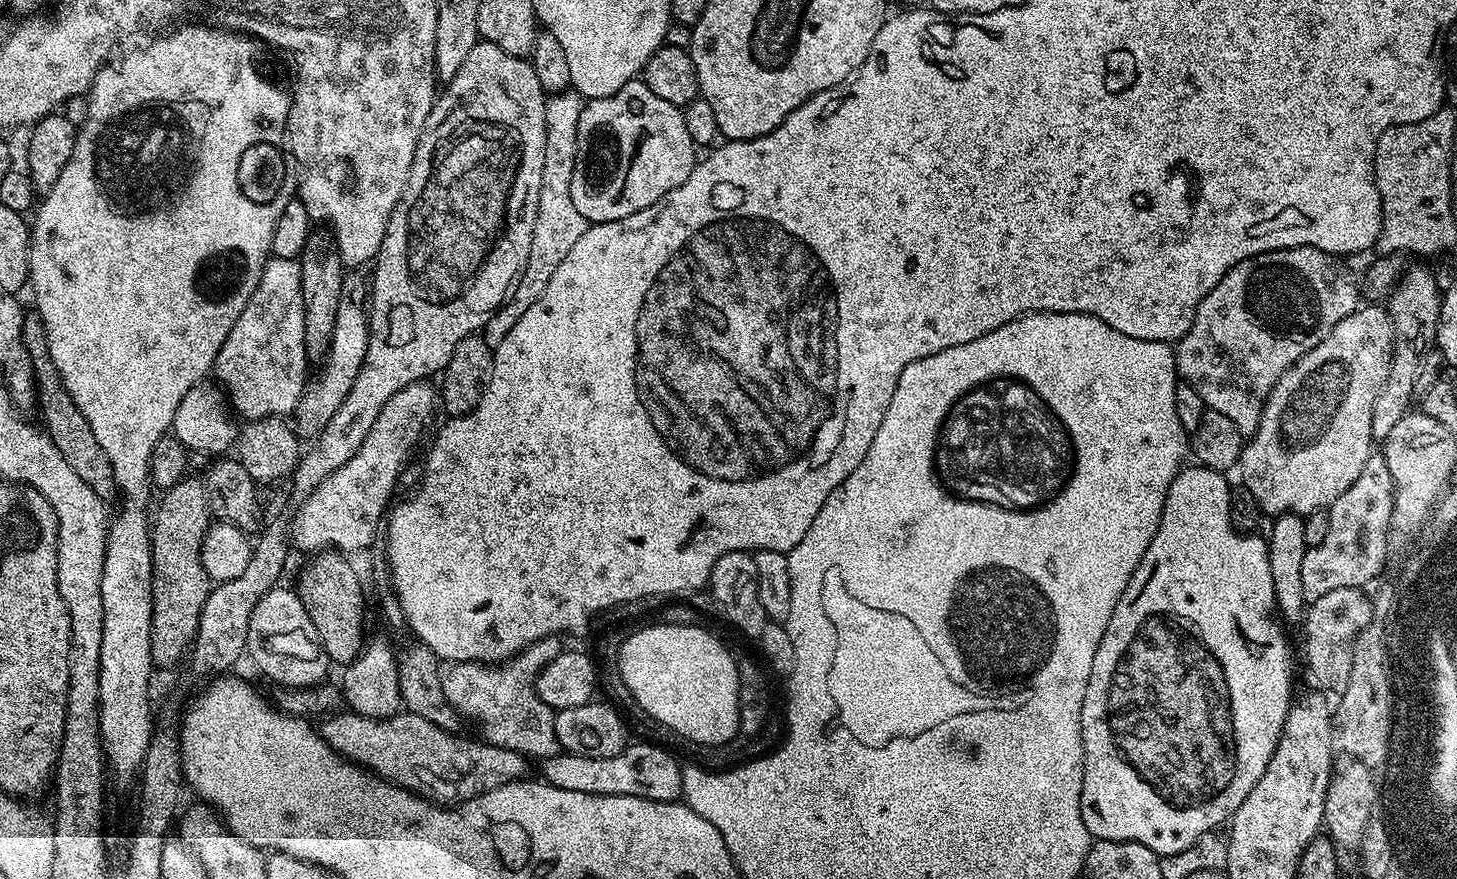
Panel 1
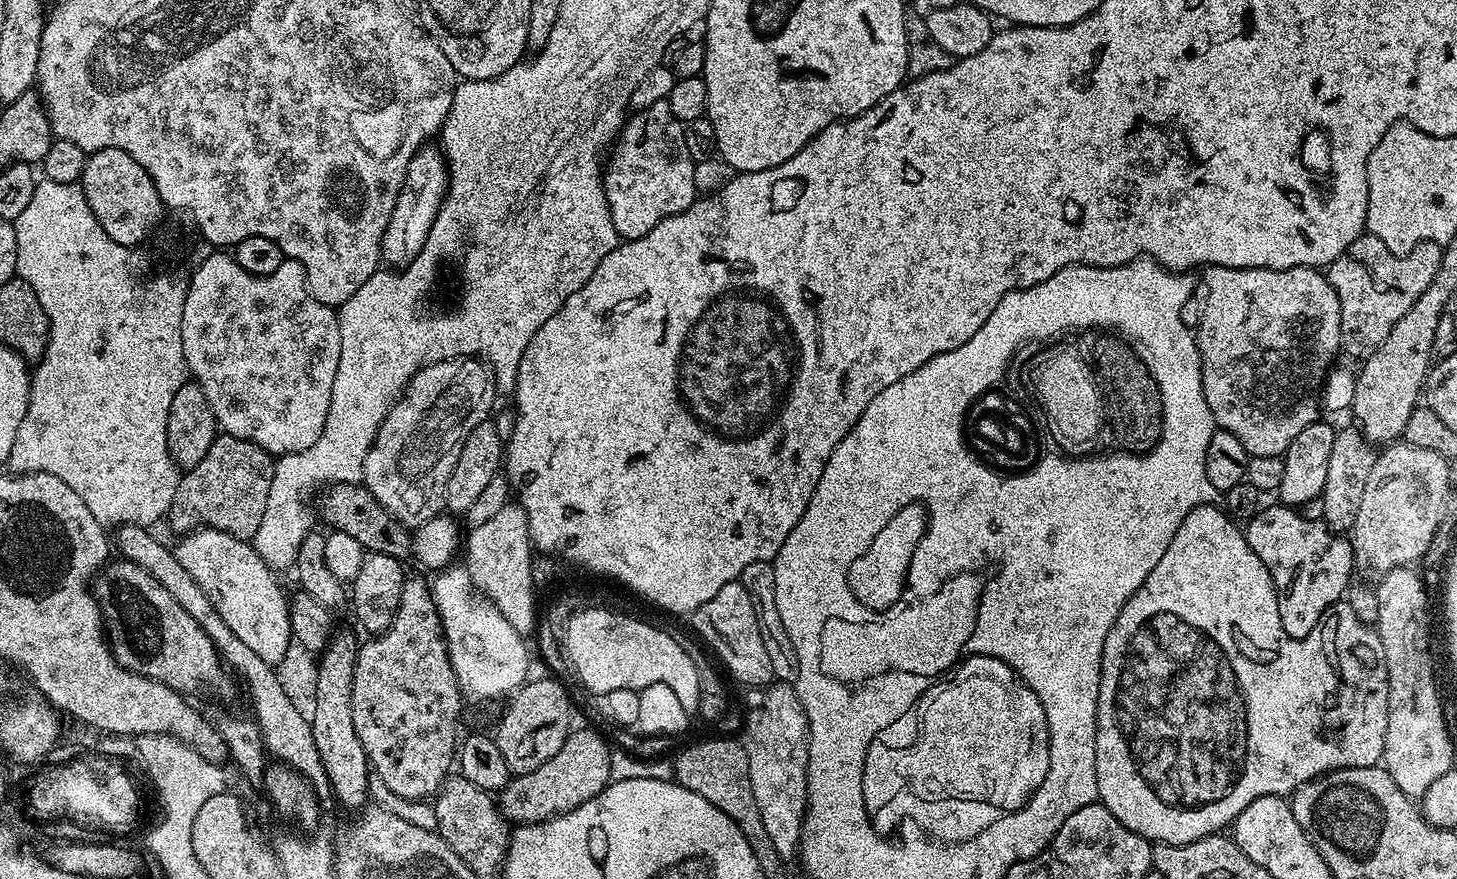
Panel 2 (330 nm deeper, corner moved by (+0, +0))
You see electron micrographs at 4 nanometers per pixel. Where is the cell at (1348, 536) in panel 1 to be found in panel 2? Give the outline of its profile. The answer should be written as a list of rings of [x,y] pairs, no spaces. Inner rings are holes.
[[[1292,506],[1275,507],[1265,507],[1254,519],[1247,521],[1246,535],[1266,570],[1270,570],[1278,598],[1278,614],[1286,634],[1301,640],[1349,591],[1354,544],[1351,539],[1343,540],[1324,520],[1306,518],[1303,511]]]

